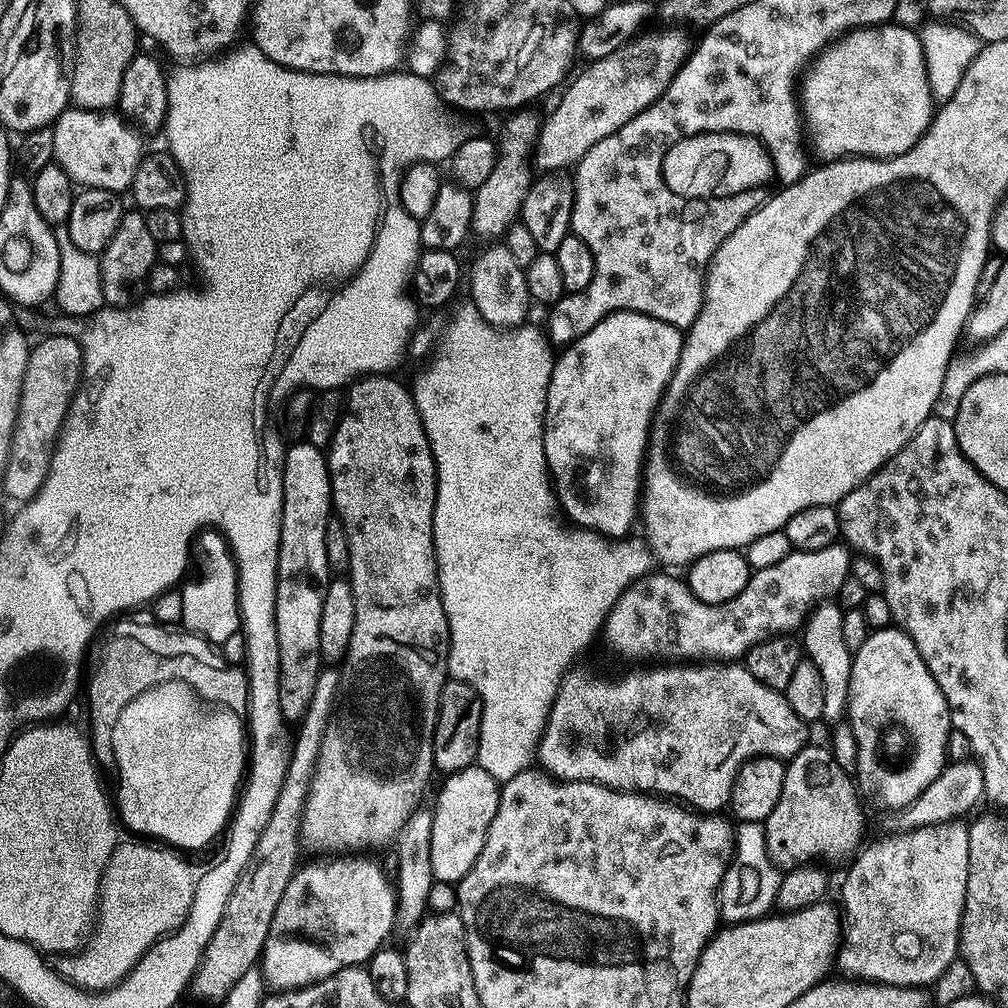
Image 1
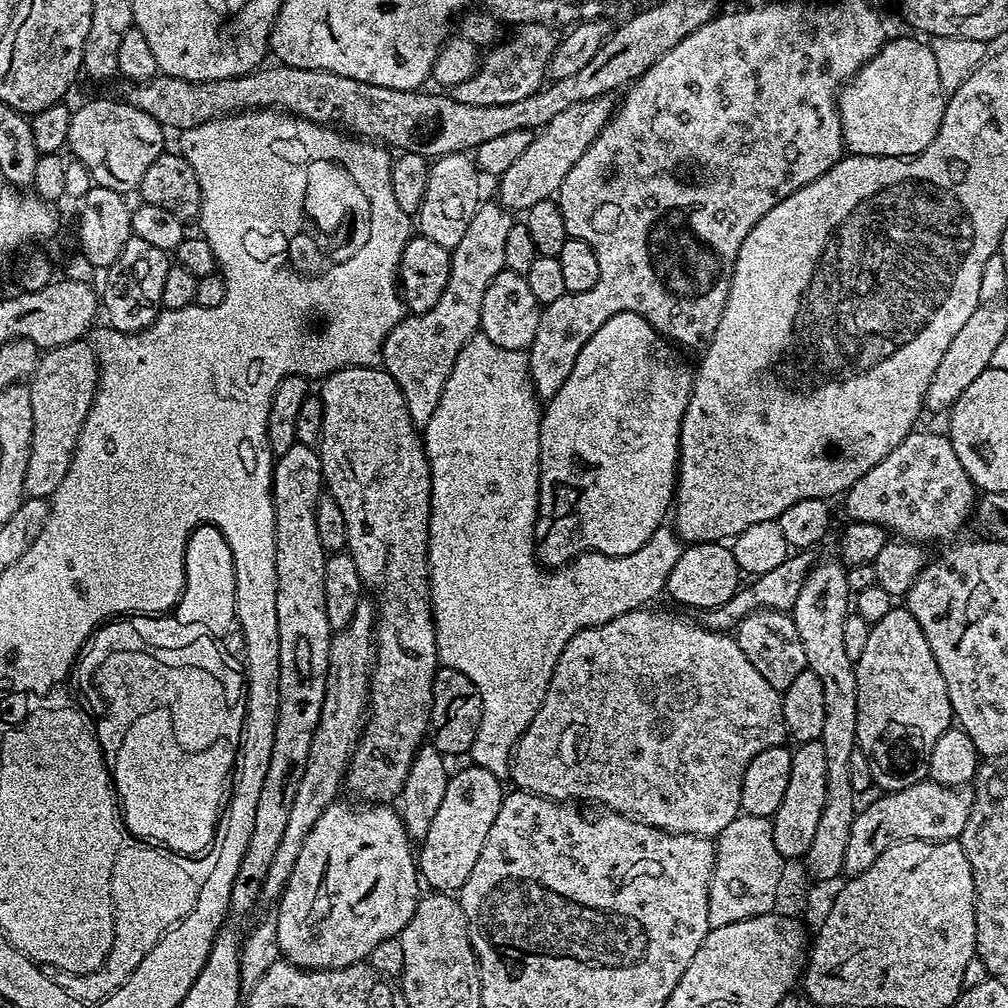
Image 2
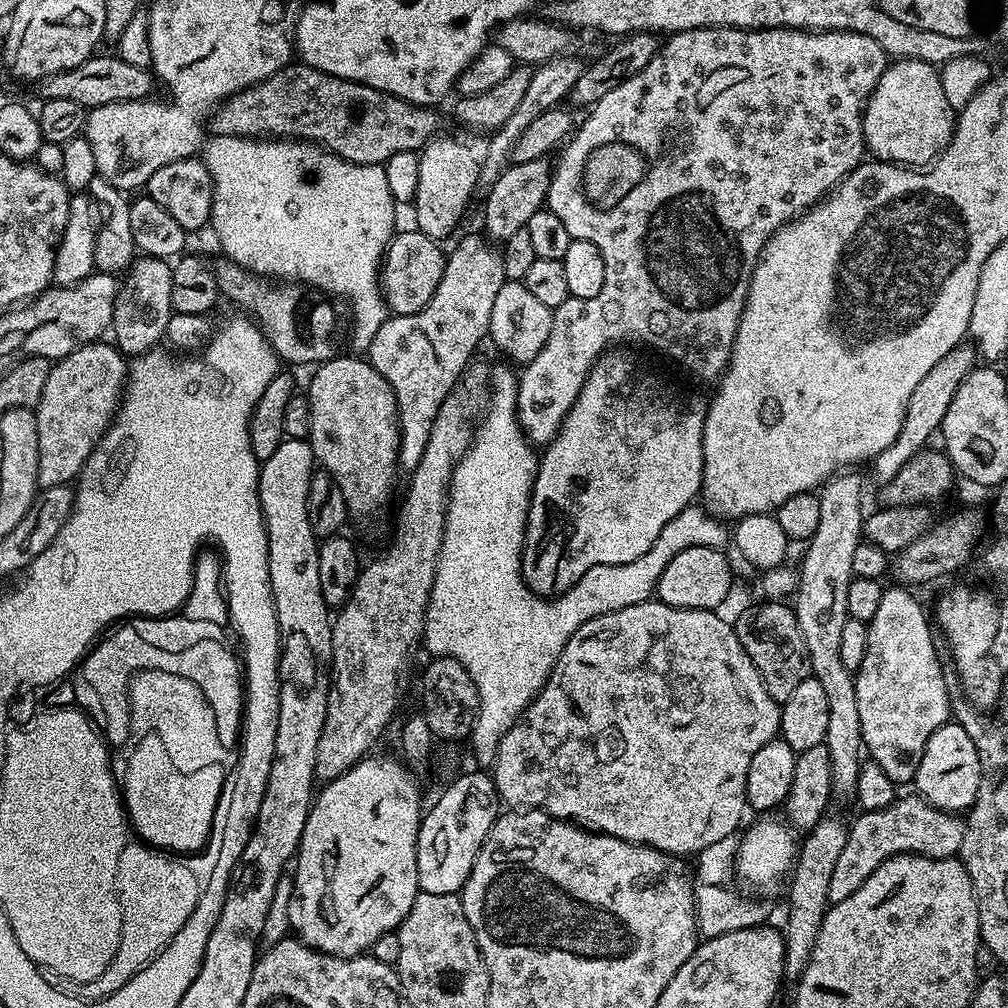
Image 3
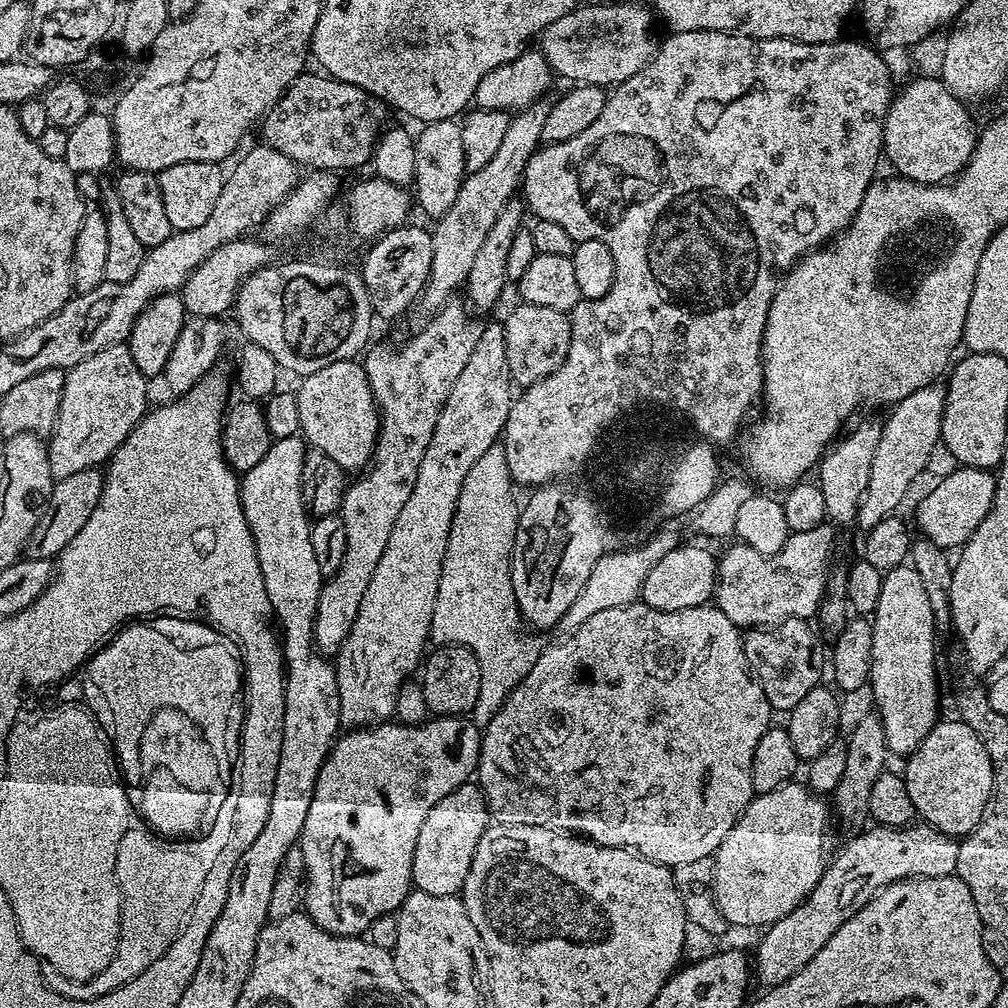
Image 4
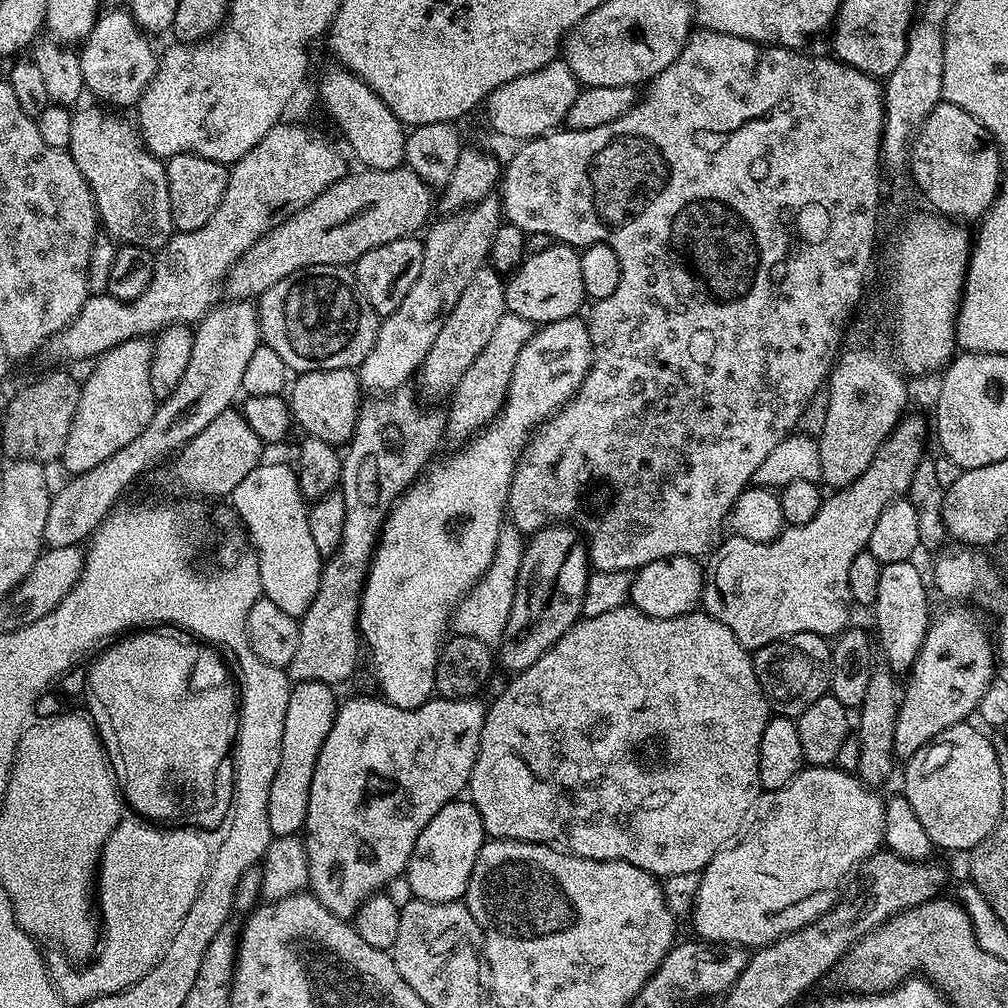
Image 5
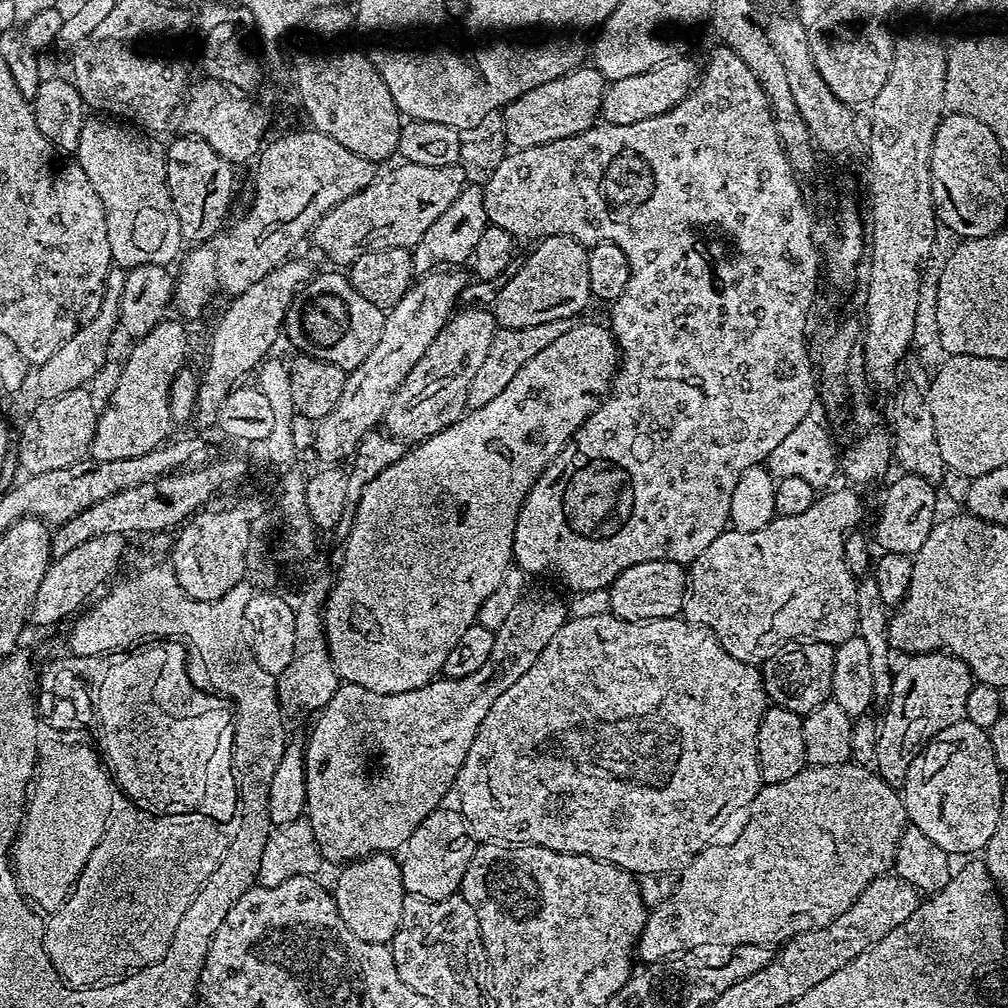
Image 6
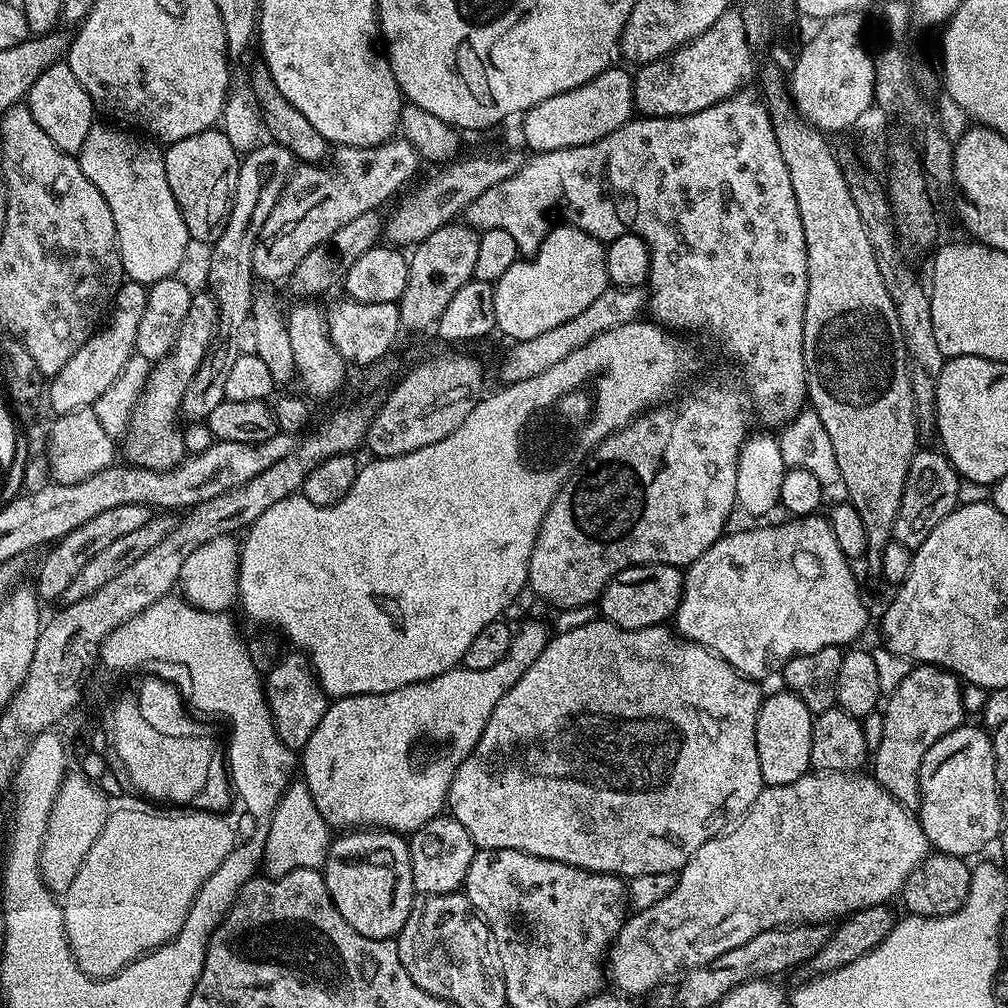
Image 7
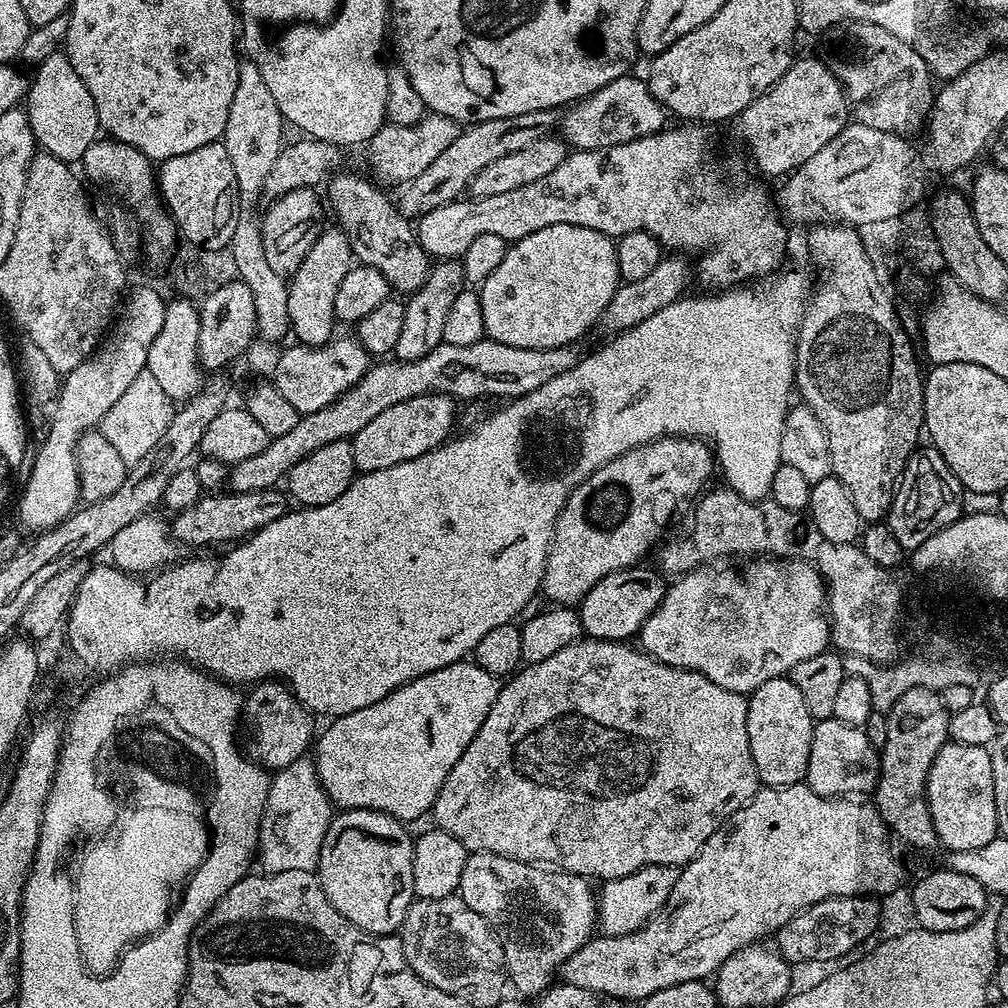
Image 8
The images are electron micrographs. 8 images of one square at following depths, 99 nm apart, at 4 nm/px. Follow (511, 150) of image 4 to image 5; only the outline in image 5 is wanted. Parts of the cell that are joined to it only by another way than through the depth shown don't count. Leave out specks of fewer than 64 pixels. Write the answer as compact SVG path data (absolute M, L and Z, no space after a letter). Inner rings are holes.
M484 197L478 203L440 219L442 220L436 223L433 221L425 231L426 238L423 237L422 240L424 245L422 271L418 280L410 286L410 294L406 294L406 298L402 298L402 306L398 306L398 310L394 310L379 321L374 346L370 350L370 354L366 354L366 358L360 363L358 369L360 387L367 391L369 388L372 394L395 393L405 387L404 383L411 376L413 379L417 375L426 354L434 346L434 338L438 338L438 330L442 330L442 322L446 322L450 310L454 310L454 302L458 302L458 298L462 298L462 290L468 286L472 276L487 261L494 234L502 223L502 204L497 197Z

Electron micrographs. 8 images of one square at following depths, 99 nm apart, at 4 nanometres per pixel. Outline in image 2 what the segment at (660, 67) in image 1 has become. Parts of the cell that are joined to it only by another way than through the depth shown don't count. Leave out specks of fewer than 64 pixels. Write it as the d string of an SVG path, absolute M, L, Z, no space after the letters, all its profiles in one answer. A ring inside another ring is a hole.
M611 95L599 96L556 114L553 121L533 137L533 142L526 148L525 154L499 177L499 203L511 212L527 212L538 202L551 199L559 191L566 174L573 169L575 162L582 158L594 138L598 138L600 131L612 119L612 99Z

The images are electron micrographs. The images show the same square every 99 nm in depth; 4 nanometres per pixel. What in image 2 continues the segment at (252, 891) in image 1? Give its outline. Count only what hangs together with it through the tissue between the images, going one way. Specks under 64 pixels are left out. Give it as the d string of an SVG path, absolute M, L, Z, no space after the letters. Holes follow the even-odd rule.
M361 602L358 610L354 610L354 618L350 618L350 626L333 635L328 651L328 677L326 694L322 698L322 714L310 742L310 754L306 758L302 782L298 782L298 794L294 794L294 806L290 806L290 818L286 818L282 842L278 842L278 850L274 850L274 862L270 862L270 870L266 870L266 878L260 884L261 901L279 901L294 870L294 862L298 862L298 854L302 854L302 842L308 837L308 831L312 829L314 822L318 822L324 809L330 807L339 797L336 795L339 794L340 788L342 792L348 771L348 759L356 749L370 703L368 681L374 663L375 626L373 605Z

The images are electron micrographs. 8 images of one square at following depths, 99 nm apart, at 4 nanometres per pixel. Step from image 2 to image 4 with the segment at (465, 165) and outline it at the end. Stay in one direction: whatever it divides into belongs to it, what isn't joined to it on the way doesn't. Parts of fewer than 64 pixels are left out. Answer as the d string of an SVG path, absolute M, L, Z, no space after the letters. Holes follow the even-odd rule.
M455 119L436 120L432 124L424 124L421 132L415 133L416 149L414 150L414 200L426 215L439 218L450 210L454 200L458 197L459 188L462 186L466 173L464 171L464 151L462 150L462 130Z

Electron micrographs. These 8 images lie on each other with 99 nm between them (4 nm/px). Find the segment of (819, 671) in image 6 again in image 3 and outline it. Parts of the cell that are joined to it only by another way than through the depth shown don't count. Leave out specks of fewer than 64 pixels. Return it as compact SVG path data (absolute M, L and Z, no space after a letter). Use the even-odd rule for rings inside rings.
M759 602L744 608L740 617L734 620L738 634L738 642L742 642L742 650L754 662L770 698L783 702L794 694L794 689L812 675L810 654L806 650L806 638L802 638L802 630L798 626L798 618L791 607L784 602Z

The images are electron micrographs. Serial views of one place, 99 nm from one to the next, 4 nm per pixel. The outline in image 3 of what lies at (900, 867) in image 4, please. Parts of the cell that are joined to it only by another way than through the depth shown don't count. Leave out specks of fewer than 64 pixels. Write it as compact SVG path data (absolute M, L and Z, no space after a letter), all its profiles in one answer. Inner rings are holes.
M901 795L882 810L861 811L860 817L853 824L851 822L846 844L830 879L828 898L832 904L850 898L850 894L854 894L854 890L858 890L858 886L862 886L862 882L866 882L866 878L870 878L870 874L874 874L874 870L891 856L915 854L947 860L959 853L965 821L955 812L943 812L919 795L911 795Z

